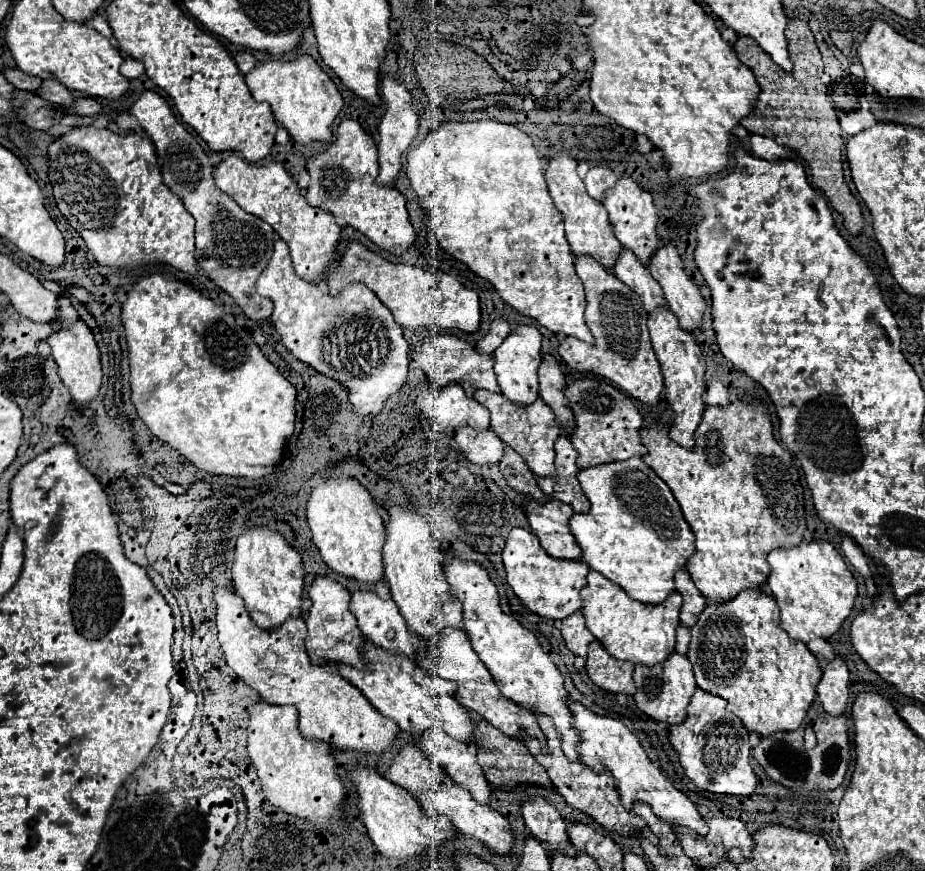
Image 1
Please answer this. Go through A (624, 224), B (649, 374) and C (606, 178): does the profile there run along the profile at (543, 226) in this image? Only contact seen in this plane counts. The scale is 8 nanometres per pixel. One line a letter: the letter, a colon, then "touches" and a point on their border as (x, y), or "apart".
A: apart
B: touches (585, 322)
C: apart

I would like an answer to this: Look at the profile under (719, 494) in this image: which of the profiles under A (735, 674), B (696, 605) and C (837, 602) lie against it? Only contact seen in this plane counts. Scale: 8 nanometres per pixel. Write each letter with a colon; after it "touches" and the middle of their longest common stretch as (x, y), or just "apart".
A: touches (736, 596)
B: touches (696, 586)
C: touches (768, 562)

